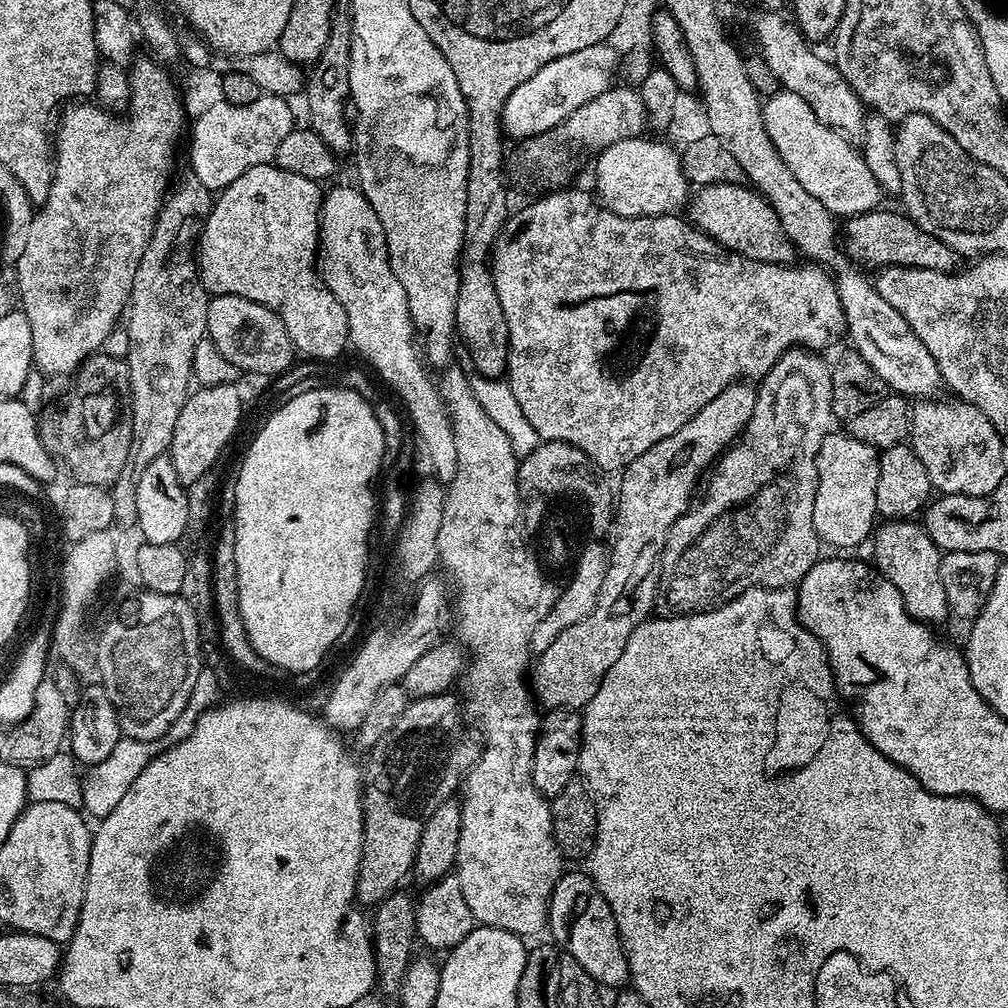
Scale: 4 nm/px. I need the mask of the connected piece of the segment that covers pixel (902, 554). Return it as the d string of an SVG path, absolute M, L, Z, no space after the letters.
M908 518L902 520L888 520L887 522L884 522L884 525L881 523L879 527L875 529L874 541L876 540L876 545L874 545L872 548L873 554L876 555L876 564L874 563L874 568L879 575L884 576L894 585L894 587L898 590L898 594L902 594L902 598L904 599L904 609L906 609L907 612L915 618L915 620L920 620L923 624L927 624L929 626L937 626L936 624L942 623L944 619L949 619L950 616L948 611L948 603L946 602L946 590L942 590L942 574L940 573L940 558L942 551L935 544L935 542L931 540L930 534L927 533L927 530L923 526L921 526L919 523L912 523L916 522L913 522Z

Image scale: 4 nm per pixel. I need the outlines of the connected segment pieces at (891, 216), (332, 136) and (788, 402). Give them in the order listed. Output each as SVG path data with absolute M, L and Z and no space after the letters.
M880 211L863 212L861 216L853 216L847 221L848 233L845 236L843 233L842 240L853 261L861 265L869 264L864 266L875 270L894 267L935 268L941 263L940 252L943 253L946 247L938 238L920 229L903 211Z
M337 10L332 14L330 38L326 38L326 47L322 54L310 66L306 76L306 97L308 96L307 127L330 146L337 154L351 149L354 144L354 128L346 118L344 111L350 103L350 42L352 41L352 17L347 11Z
M791 348L784 354L779 362L768 371L759 381L756 388L756 401L754 402L754 414L750 414L750 422L744 427L738 439L717 459L711 469L712 481L708 484L708 493L700 505L689 507L683 516L679 516L668 530L668 540L664 543L664 554L660 558L658 569L658 584L662 589L662 600L669 604L671 611L676 614L689 612L708 612L712 608L722 606L734 598L741 596L743 592L751 588L792 588L799 585L800 580L821 559L822 541L814 530L814 498L818 486L818 450L822 442L834 428L834 417L831 408L832 392L832 368L823 360L823 355L807 348Z

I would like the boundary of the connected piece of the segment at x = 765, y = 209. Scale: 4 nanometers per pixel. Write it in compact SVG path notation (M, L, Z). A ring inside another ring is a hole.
M747 183L705 184L695 189L694 195L686 205L686 216L691 227L705 232L712 240L717 240L721 249L748 260L763 264L788 266L797 259L796 248L790 242L778 214L768 205L767 200Z

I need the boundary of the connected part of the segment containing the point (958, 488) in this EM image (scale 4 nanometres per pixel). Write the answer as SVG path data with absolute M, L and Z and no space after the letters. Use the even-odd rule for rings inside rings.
M924 398L911 405L912 426L910 429L910 447L914 454L918 454L918 462L926 466L926 474L930 478L933 489L937 493L950 495L988 496L1002 482L1006 475L1004 468L1005 441L1001 440L998 430L972 404L965 404L963 400L953 399L953 404L941 398Z

